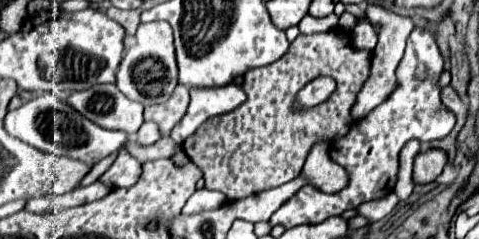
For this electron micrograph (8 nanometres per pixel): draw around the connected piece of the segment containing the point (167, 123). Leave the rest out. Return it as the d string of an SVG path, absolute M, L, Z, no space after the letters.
M182 84L176 86L174 94L164 102L164 104L156 104L156 106L148 106L144 110L144 120L156 122L160 128L162 138L168 138L172 128L184 118L184 112L188 110L188 88L184 88Z

